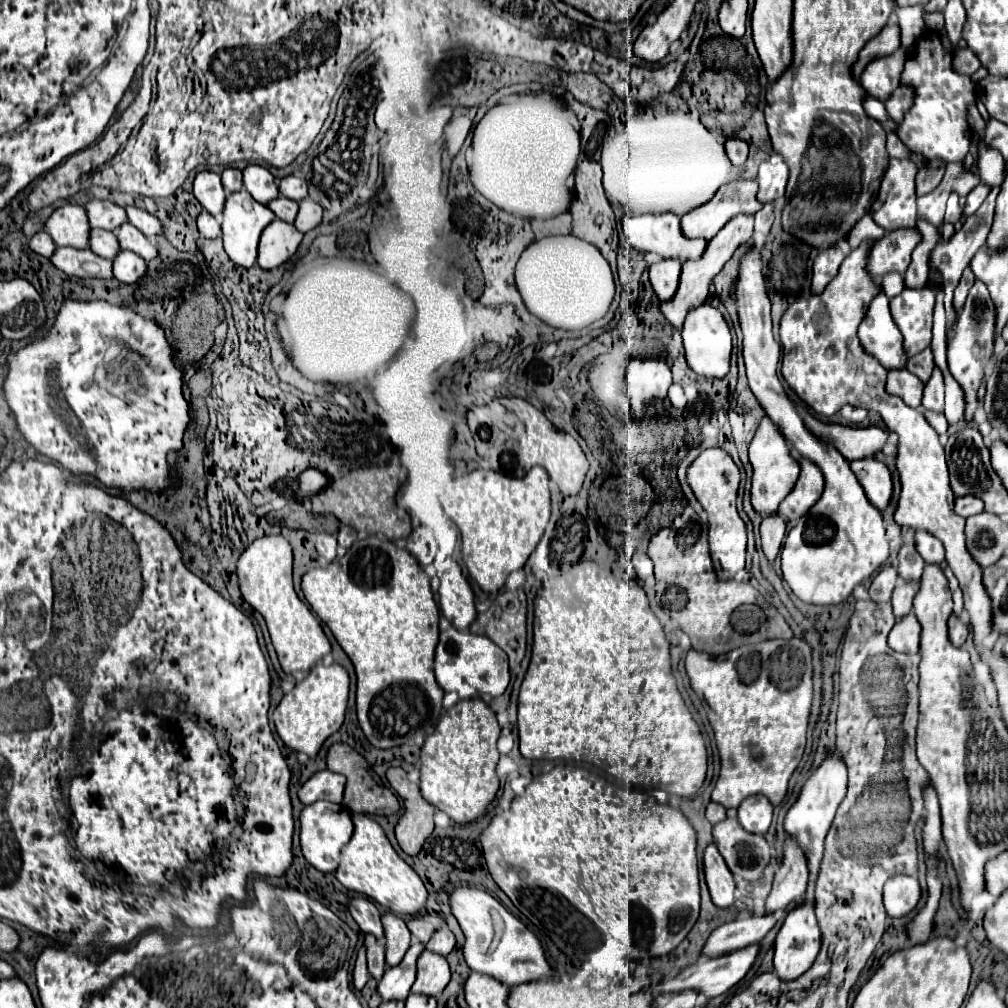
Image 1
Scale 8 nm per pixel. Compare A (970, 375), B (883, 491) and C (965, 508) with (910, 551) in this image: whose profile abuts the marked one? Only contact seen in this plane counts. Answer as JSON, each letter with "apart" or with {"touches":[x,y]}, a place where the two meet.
{"A":"apart","B":"apart","C":"apart"}

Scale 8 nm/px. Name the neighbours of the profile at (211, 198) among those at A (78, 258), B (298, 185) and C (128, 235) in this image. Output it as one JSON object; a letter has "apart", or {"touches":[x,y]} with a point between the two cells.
{"A":"apart","B":"apart","C":"apart"}

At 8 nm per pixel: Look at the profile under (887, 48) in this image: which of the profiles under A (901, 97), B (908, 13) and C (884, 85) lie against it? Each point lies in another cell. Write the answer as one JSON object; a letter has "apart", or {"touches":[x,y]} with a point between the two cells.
{"A":"apart","B":{"touches":[899,31]},"C":{"touches":[876,58]}}

